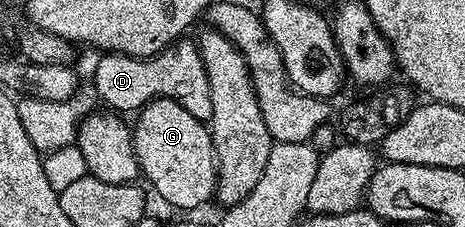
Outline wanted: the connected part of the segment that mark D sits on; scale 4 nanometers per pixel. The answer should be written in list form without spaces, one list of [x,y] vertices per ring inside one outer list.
[[[186,35],[178,38],[152,57],[130,57],[123,53],[101,54],[94,69],[97,95],[107,104],[107,108],[118,113],[137,112],[157,96],[172,97],[194,118],[207,122],[212,116],[211,84],[208,83],[207,69],[197,42],[188,38]]]

